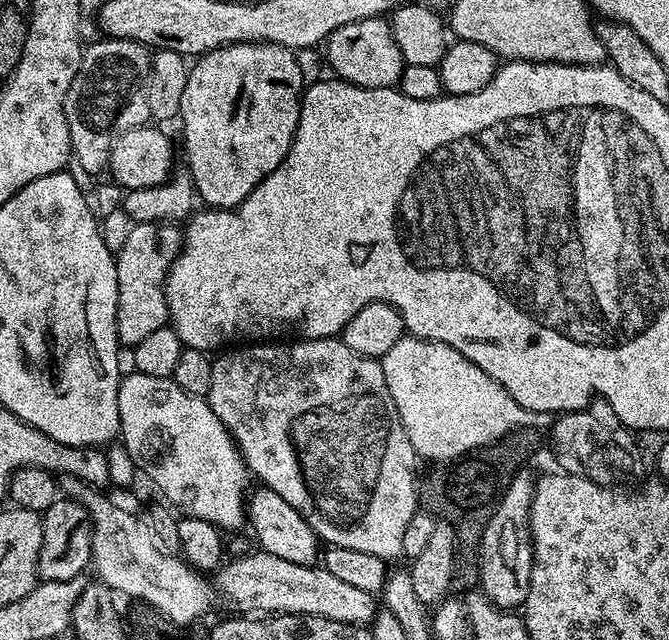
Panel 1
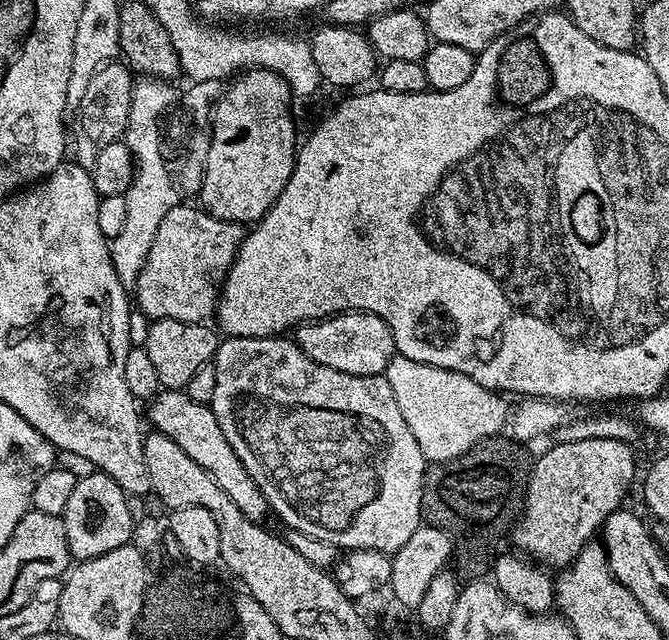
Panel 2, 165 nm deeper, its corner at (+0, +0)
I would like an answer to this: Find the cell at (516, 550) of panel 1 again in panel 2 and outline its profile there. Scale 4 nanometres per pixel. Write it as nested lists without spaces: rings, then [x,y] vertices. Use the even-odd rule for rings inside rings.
[[[610,438],[556,442],[539,457],[535,457],[532,472],[528,476],[528,492],[524,495],[523,509],[510,532],[510,541],[517,553],[540,566],[553,564],[556,570],[563,569],[576,559],[584,545],[604,527],[604,519],[617,511],[636,476],[636,456],[633,445]]]

